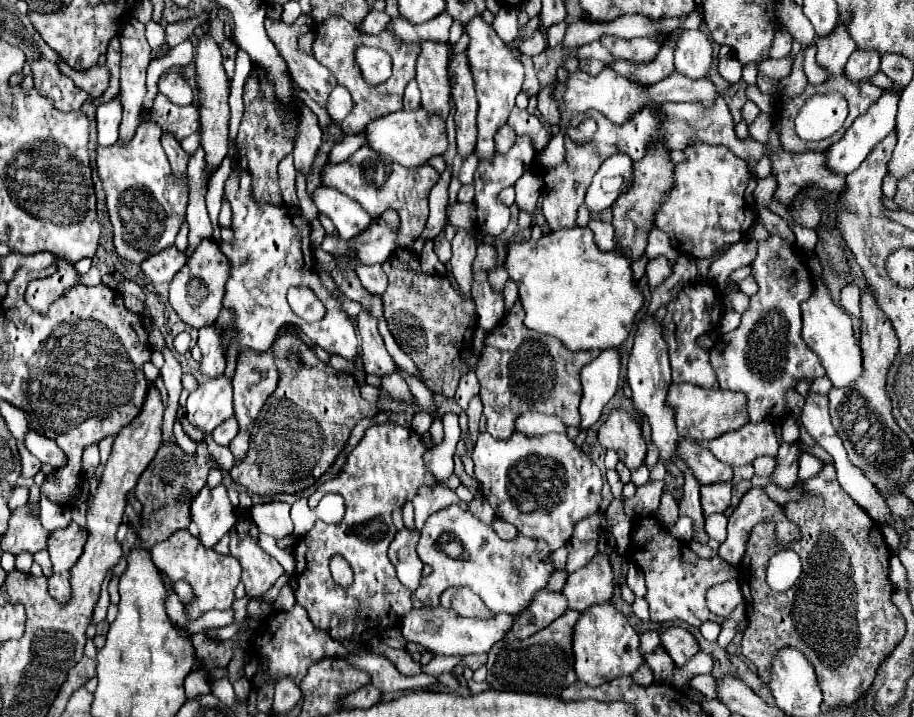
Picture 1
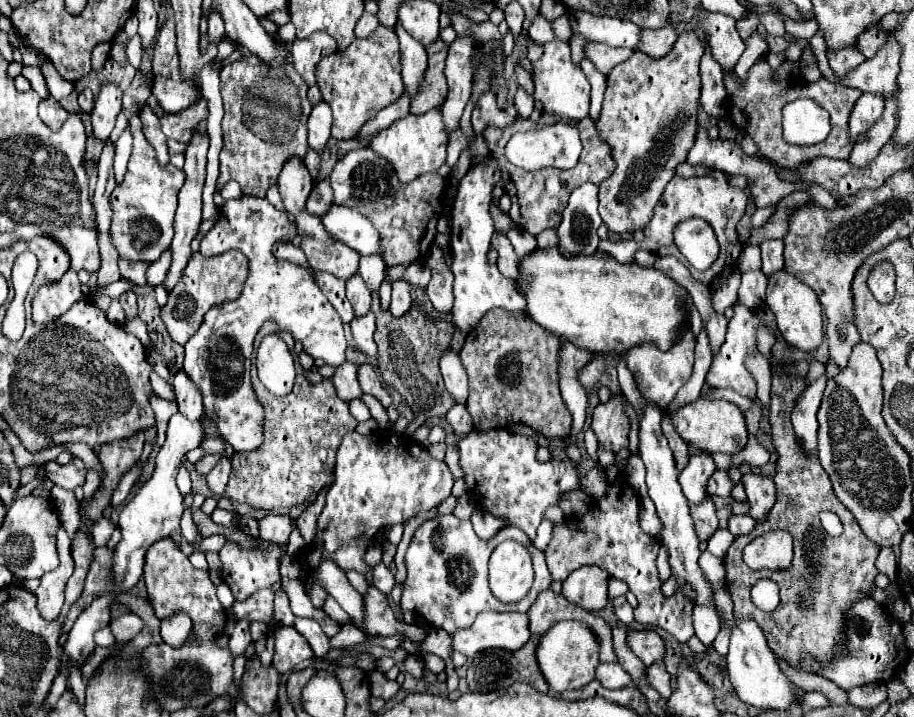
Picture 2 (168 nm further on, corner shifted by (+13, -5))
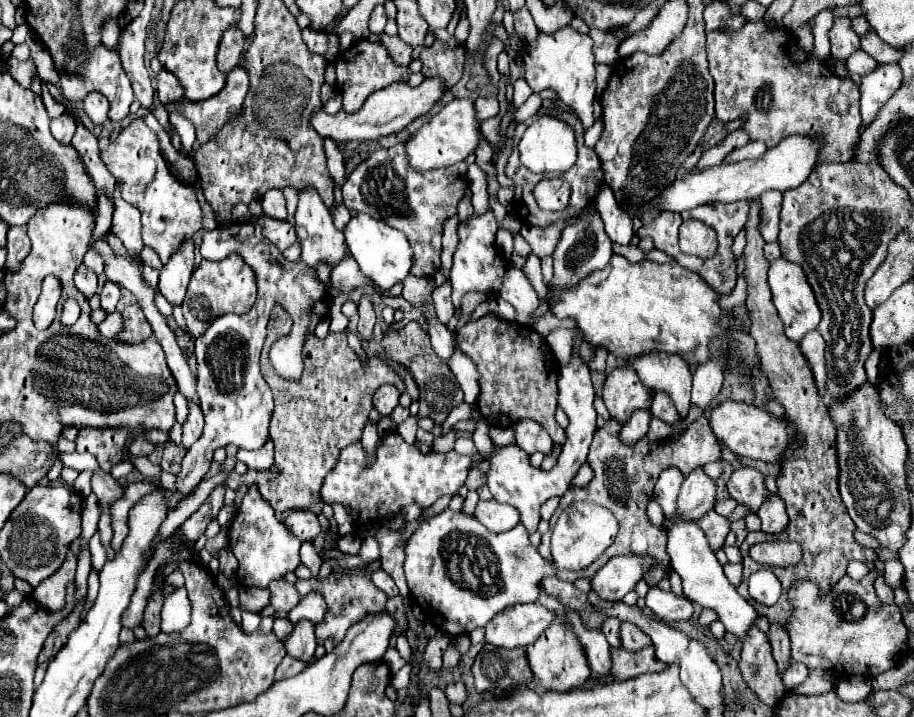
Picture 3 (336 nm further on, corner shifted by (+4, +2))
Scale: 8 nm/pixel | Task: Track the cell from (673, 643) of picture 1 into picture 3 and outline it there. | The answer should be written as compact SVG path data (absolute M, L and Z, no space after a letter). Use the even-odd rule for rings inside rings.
M624 622L620 628L620 636L622 636L622 646L626 650L642 650L646 646L652 644L650 636L646 636L642 630L638 630L638 626L634 626L632 622Z

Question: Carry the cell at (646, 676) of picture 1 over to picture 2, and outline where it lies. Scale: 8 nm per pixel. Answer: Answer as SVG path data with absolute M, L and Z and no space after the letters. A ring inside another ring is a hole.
M657 661L657 663L653 663L653 665L649 665L647 667L647 679L649 679L649 683L659 691L659 695L663 697L663 699L669 699L671 697L671 683L669 683L669 673L665 671L665 665L661 663L661 661Z

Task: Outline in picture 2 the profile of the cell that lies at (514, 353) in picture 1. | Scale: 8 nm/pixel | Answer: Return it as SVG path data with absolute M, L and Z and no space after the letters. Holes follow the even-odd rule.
M493 309L485 313L477 327L473 327L465 339L465 345L459 353L461 363L469 377L469 399L467 411L473 417L473 427L477 431L503 429L507 425L527 425L539 431L545 437L567 439L571 431L569 409L559 393L559 341L549 331L539 329L535 321L531 321L525 311L521 313L505 313L503 309Z

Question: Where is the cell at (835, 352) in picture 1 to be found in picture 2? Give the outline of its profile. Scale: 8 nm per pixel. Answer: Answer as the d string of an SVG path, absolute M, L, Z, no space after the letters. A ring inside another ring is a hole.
M785 269L773 273L767 277L767 307L773 311L777 319L779 333L783 339L801 351L813 351L823 343L823 309L817 301L817 295L813 289L809 289L805 283L801 283L795 275L785 273Z

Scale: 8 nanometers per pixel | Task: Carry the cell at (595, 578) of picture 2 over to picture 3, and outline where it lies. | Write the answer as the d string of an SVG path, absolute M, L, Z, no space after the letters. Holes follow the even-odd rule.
M614 556L592 576L592 592L604 602L620 602L652 564L650 558Z

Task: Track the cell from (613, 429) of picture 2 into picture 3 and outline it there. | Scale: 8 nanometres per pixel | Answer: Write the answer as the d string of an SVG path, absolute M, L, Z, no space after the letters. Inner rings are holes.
M630 366L616 368L604 382L604 404L610 416L618 422L628 422L634 410L648 410L654 392L646 388Z

